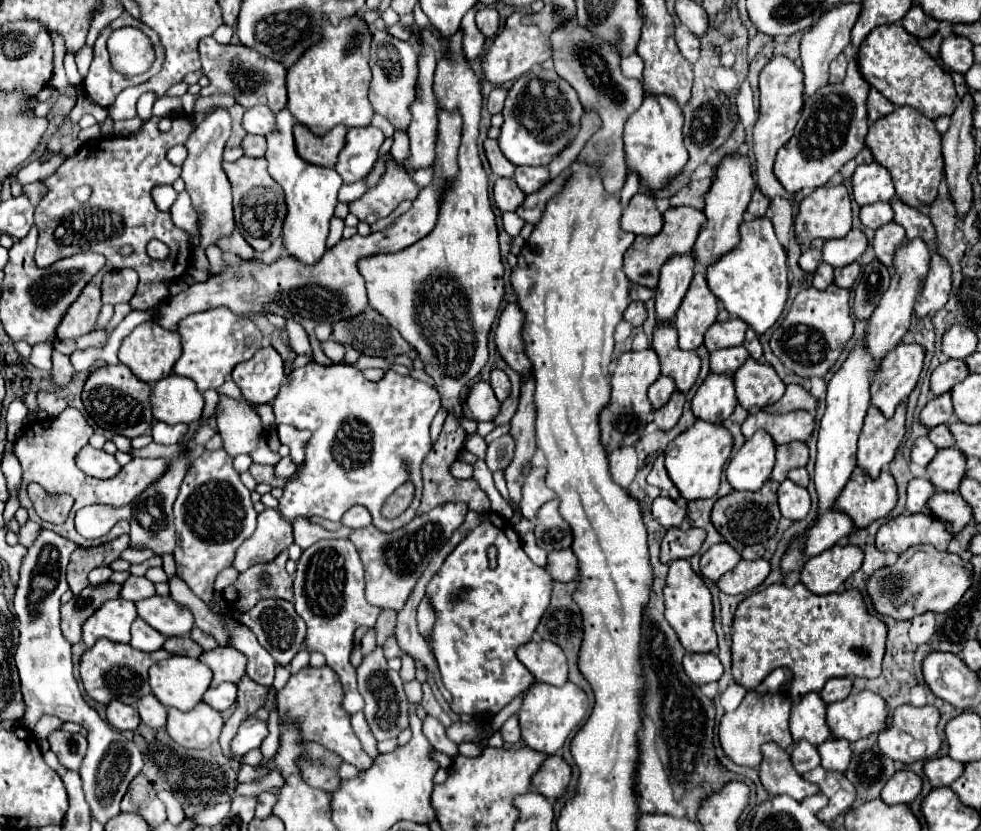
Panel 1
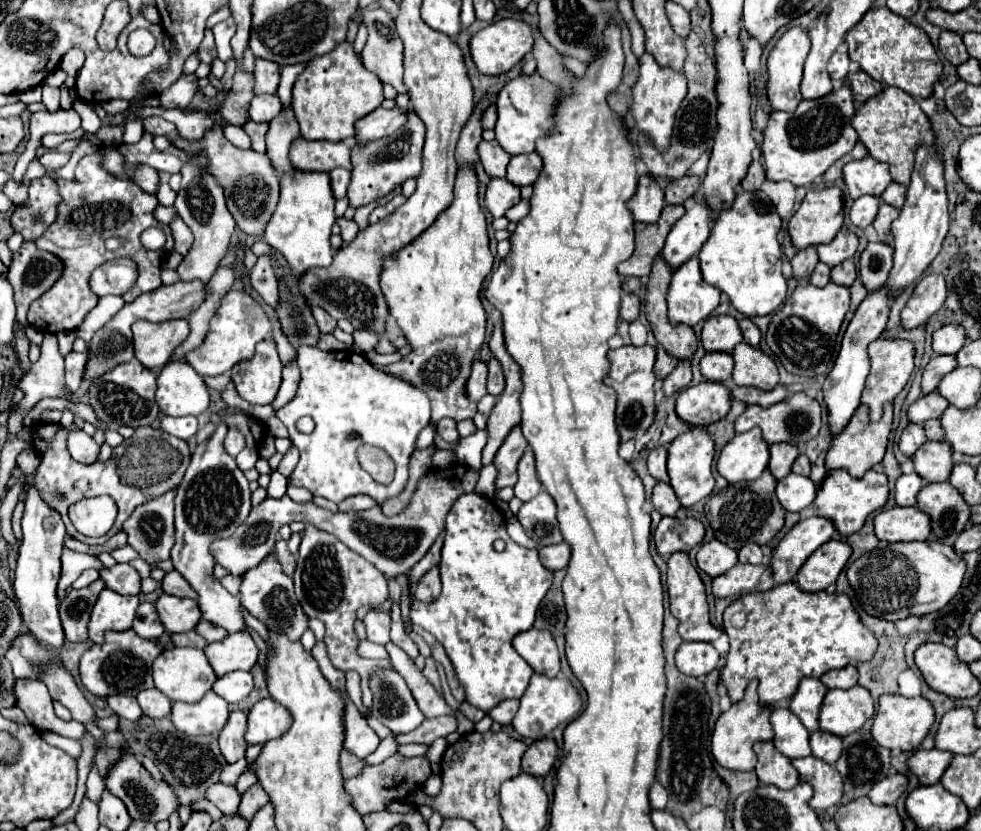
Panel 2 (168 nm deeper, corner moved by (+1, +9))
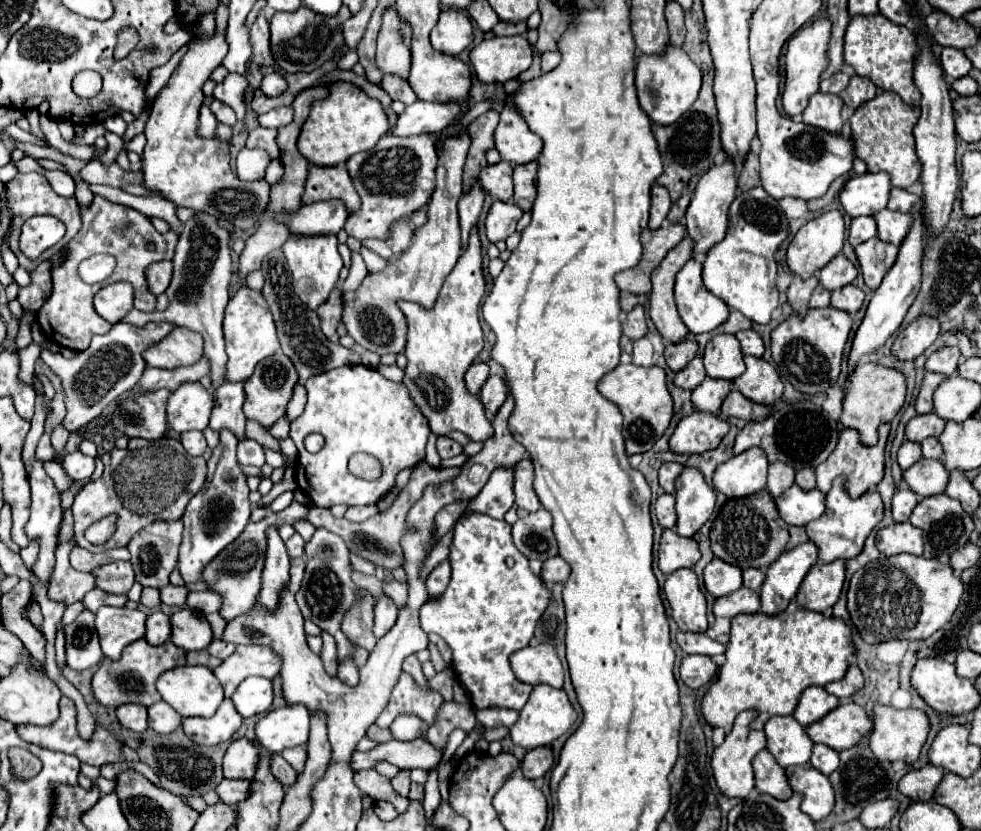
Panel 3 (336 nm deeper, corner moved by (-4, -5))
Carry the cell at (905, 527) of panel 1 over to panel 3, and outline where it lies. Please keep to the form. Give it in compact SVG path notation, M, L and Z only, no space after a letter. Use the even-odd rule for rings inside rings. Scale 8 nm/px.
M909 522L891 524L877 532L877 548L887 558L901 554L901 552L921 556L923 554L923 532Z

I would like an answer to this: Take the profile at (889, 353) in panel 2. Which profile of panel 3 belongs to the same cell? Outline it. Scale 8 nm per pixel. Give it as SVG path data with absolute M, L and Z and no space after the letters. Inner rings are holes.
M861 362L845 386L841 424L845 428L857 428L861 432L861 442L867 446L877 444L877 428L883 422L891 422L893 416L903 408L907 396L907 378L901 370L881 366L875 362Z

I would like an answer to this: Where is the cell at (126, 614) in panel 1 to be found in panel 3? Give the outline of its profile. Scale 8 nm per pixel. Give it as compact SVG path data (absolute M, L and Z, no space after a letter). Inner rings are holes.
M105 606L97 612L95 626L103 656L117 660L123 648L145 636L145 614L141 610Z

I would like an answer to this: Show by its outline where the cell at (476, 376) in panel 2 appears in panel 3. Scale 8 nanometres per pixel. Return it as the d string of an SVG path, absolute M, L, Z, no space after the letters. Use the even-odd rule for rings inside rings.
M475 362L467 374L465 374L465 384L467 384L467 390L477 396L485 384L485 380L489 378L489 366L485 362Z

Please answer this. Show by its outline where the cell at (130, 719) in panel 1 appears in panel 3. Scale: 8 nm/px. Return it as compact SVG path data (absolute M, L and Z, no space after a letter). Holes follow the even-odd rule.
M123 704L117 708L119 724L133 732L145 732L147 730L147 708L141 704Z

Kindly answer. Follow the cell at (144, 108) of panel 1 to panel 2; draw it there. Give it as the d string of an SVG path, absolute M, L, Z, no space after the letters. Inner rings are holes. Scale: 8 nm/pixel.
M142 120L126 122L126 128L124 128L124 144L134 144L140 138L142 138Z

